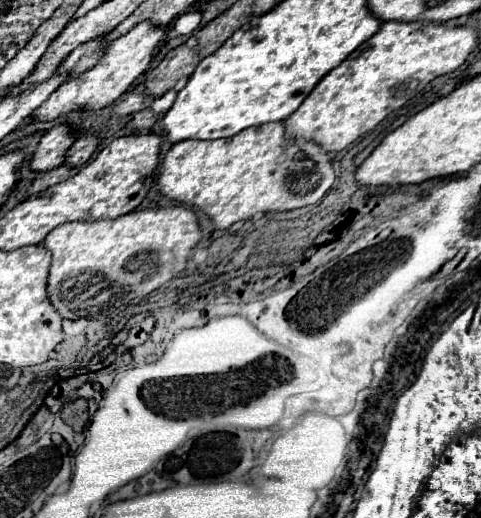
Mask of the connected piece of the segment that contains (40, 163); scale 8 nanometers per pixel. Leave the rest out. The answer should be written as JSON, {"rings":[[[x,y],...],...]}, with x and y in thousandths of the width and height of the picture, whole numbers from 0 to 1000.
{"rings":[[[123,241],[123,245],[110,245],[106,253],[98,253],[85,264],[85,272],[69,295],[69,307],[60,319],[64,330],[94,334],[94,330],[123,322],[135,307],[139,288],[148,284],[148,276],[152,276],[152,261],[139,241]]]}

